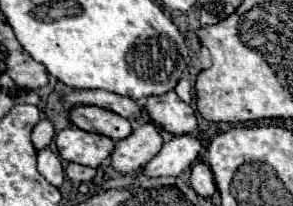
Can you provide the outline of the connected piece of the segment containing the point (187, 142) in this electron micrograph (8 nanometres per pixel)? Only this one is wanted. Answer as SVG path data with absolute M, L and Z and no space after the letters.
M191 134L175 136L167 144L163 144L159 154L153 156L143 166L143 174L149 178L179 176L183 170L187 170L191 166L191 162L197 158L199 150L201 150L201 144L195 136L191 136Z

